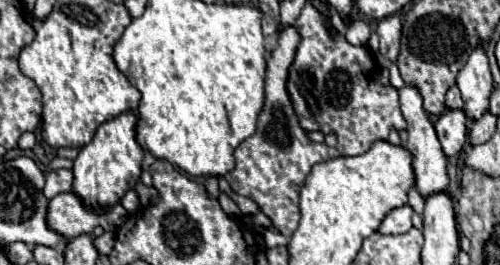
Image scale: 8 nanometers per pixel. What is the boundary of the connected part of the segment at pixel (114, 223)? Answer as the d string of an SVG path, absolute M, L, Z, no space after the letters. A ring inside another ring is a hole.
M64 192L50 200L46 222L56 234L74 238L80 234L92 234L96 226L114 232L124 222L126 214L128 212L120 204L112 206L110 210L88 208L74 192Z

